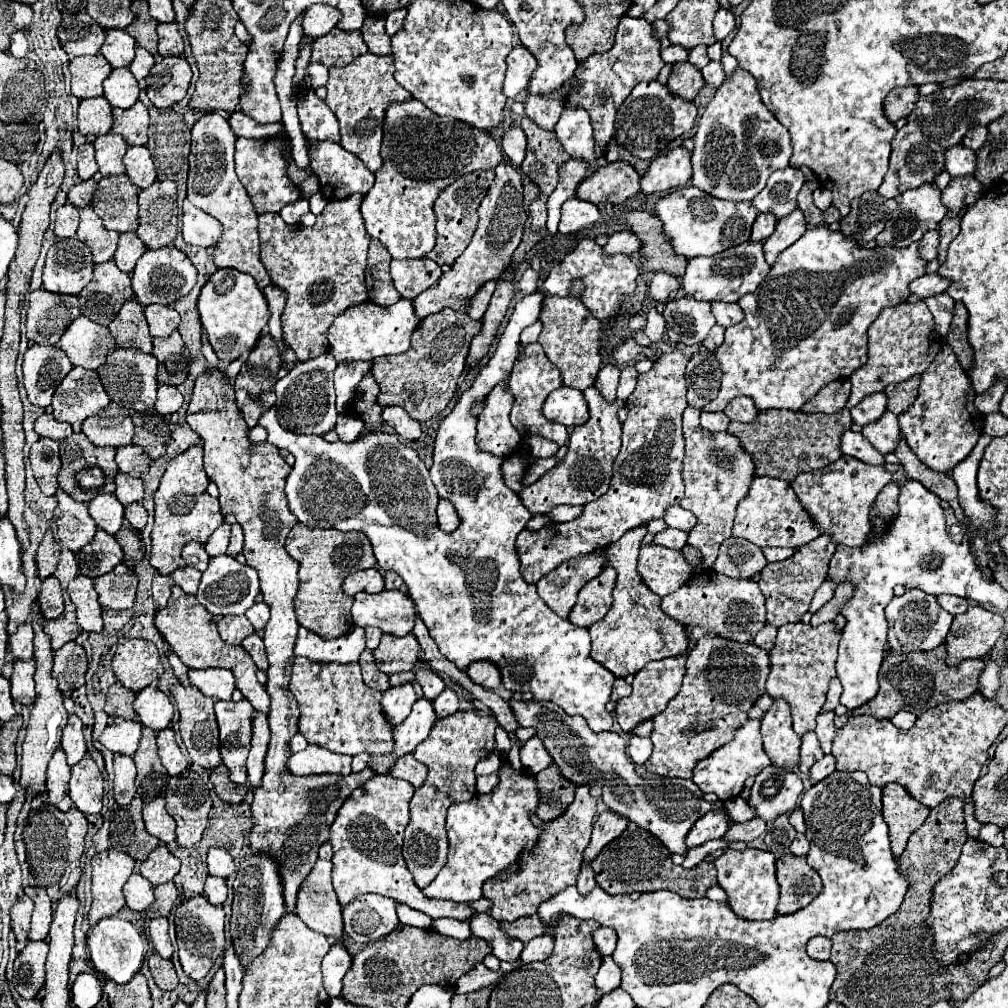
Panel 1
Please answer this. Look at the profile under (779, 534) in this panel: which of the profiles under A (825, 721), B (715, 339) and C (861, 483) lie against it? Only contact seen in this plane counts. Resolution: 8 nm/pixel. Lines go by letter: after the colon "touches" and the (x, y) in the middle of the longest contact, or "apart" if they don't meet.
A: apart
B: apart
C: touches (804, 509)

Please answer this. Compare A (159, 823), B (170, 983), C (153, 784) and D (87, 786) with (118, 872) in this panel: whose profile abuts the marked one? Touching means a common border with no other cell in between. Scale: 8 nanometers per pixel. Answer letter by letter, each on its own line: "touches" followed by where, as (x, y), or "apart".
A: apart
B: apart
C: apart
D: apart

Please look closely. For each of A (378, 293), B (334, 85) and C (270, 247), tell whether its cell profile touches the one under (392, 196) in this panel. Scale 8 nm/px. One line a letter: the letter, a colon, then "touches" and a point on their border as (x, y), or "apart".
A: touches (383, 245)
B: touches (382, 131)
C: touches (363, 218)

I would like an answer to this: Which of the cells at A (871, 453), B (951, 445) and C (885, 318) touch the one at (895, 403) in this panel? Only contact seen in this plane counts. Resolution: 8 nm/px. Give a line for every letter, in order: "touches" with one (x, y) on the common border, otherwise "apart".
A: apart
B: touches (915, 398)
C: touches (901, 381)

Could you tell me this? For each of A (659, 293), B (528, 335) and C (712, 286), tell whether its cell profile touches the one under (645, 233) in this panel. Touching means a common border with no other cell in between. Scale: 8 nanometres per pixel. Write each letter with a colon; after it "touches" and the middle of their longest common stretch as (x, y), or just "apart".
A: touches (666, 272)
B: apart
C: touches (684, 269)

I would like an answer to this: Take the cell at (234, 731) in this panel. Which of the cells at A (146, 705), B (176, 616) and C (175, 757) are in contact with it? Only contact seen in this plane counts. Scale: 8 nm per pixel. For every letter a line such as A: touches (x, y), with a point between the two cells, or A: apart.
A: apart
B: touches (251, 703)
C: apart

